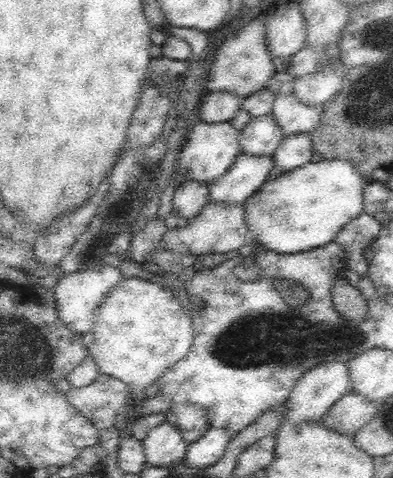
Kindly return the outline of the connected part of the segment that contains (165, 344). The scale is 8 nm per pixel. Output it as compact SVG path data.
M144 276L123 278L119 284L112 286L105 294L104 301L99 305L93 317L93 329L91 330L93 341L88 344L89 354L96 361L101 375L116 378L128 386L130 396L140 404L144 397L144 390L154 382L178 360L182 360L192 346L194 330L192 320L178 302L180 296L170 292L168 288L150 282Z

